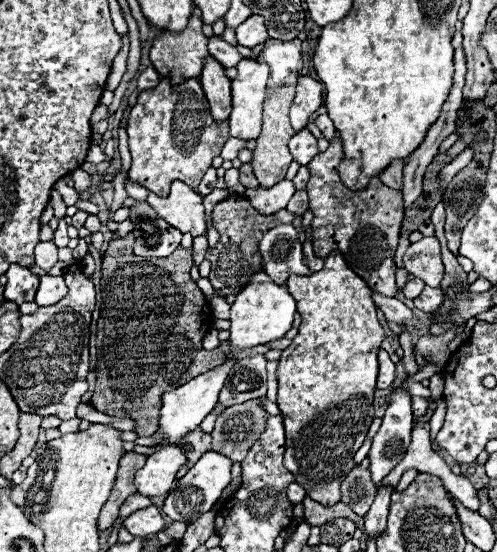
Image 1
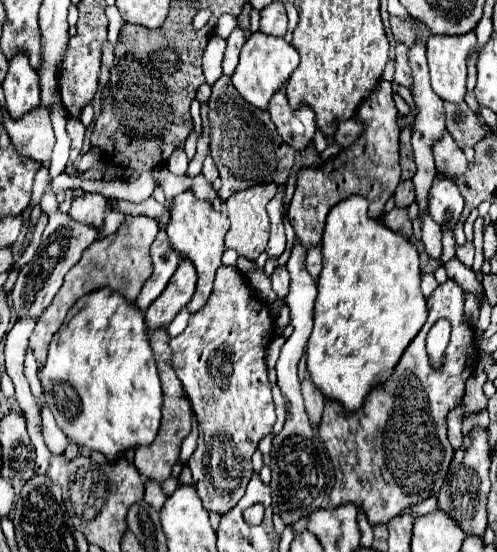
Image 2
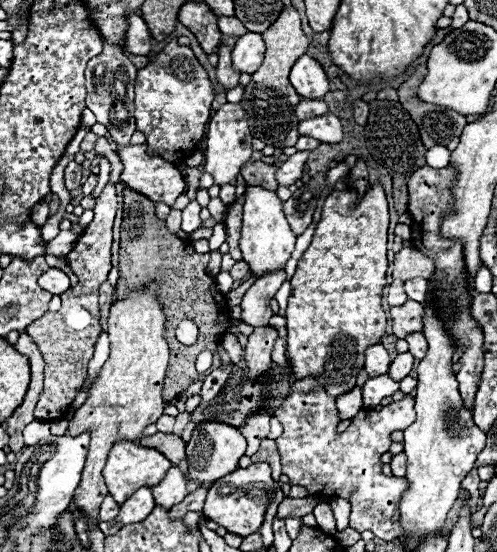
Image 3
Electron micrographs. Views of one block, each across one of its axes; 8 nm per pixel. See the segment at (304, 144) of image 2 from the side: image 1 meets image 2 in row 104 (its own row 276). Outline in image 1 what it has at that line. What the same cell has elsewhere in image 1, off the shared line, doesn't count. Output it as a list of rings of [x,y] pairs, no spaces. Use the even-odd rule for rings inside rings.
[[[290,224],[268,230],[260,242],[260,252],[266,274],[280,286],[284,286],[292,274],[310,274],[308,266],[302,262],[302,244],[298,240],[298,232]]]

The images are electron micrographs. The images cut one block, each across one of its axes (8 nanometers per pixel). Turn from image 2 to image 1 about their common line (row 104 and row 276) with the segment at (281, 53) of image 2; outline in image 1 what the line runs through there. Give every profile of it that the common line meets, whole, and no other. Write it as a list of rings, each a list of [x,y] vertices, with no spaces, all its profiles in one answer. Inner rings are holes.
[[[264,272],[254,274],[250,284],[244,286],[244,292],[236,296],[232,304],[232,326],[230,326],[230,342],[234,348],[254,348],[258,344],[268,344],[272,340],[284,338],[284,334],[292,328],[292,320],[296,314],[296,302],[286,292],[286,286],[274,284]]]

